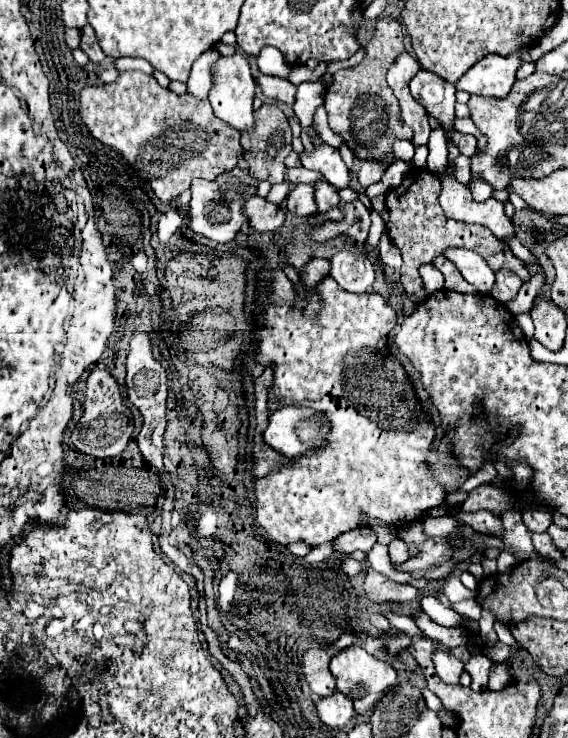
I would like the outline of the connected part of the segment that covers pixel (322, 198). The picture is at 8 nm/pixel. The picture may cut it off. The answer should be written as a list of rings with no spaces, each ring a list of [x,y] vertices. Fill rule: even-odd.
[[[324,181],[314,183],[314,199],[316,199],[316,207],[320,213],[326,213],[328,209],[336,207],[336,203],[340,203],[336,189]]]

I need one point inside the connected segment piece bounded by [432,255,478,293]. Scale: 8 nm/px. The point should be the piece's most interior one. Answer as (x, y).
(452, 280)

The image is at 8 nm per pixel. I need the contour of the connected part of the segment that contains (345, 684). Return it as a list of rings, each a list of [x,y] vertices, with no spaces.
[[[350,645],[350,647],[342,649],[338,655],[334,655],[330,659],[330,671],[336,679],[336,689],[354,703],[356,713],[370,711],[382,699],[382,695],[388,693],[398,683],[396,671],[390,667],[388,661],[380,661],[380,659],[368,655],[366,649],[362,649],[358,645]]]

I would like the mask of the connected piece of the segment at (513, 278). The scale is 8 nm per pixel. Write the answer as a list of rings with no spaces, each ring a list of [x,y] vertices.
[[[500,269],[500,271],[496,271],[496,281],[494,281],[490,295],[500,303],[508,303],[510,299],[516,297],[520,285],[522,285],[522,281],[518,275],[512,275],[512,271],[508,271],[508,269]]]

